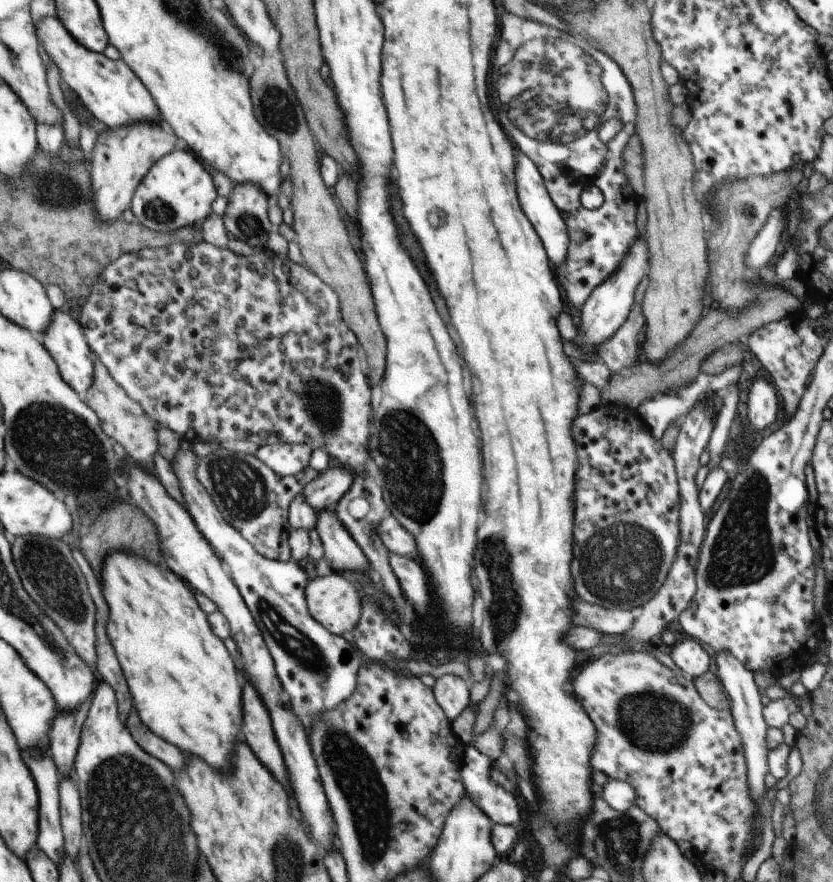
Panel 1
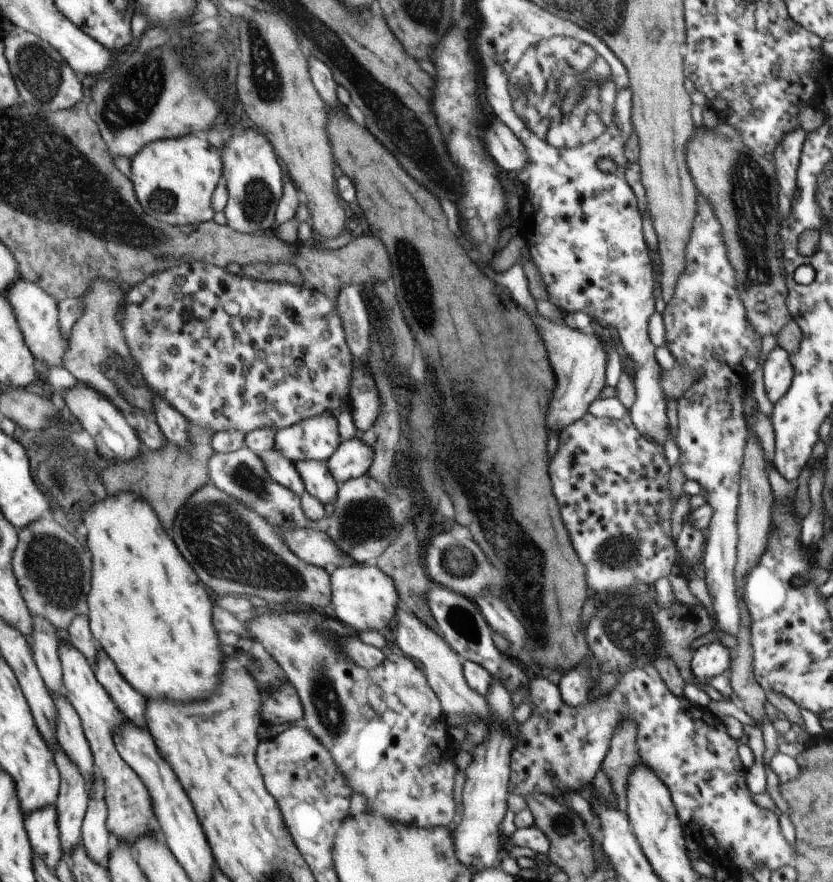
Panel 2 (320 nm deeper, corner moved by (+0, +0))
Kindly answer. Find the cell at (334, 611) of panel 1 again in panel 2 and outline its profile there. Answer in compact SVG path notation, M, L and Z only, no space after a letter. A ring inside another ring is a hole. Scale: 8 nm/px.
M355 562L350 566L335 569L331 576L335 617L356 634L383 630L397 616L401 597L396 580L393 580L393 577L389 576L378 564L364 565Z

